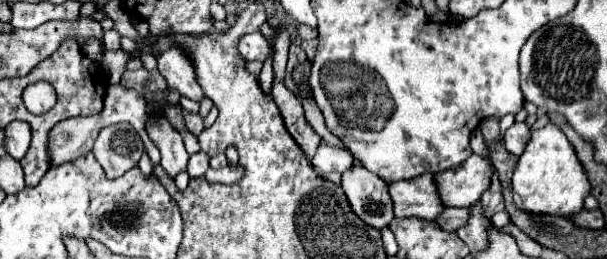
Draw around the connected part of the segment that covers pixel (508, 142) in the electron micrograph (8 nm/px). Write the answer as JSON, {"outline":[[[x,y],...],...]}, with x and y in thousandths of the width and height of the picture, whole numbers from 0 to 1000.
{"outline":[[[848,471],[848,479],[845,479],[842,494],[835,494],[835,510],[832,510],[832,564],[835,564],[835,579],[839,579],[842,595],[855,602],[855,595],[862,587],[862,571],[865,571],[871,525],[875,525],[875,510],[871,510],[868,479],[865,479],[865,471]]]}

